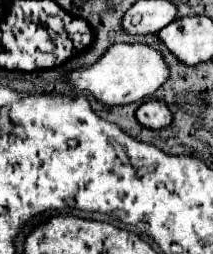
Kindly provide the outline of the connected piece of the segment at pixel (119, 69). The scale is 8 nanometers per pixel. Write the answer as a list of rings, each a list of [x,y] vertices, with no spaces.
[[[111,45],[93,65],[69,71],[65,81],[71,89],[89,91],[103,105],[129,105],[141,101],[155,93],[167,79],[169,69],[161,57],[161,53],[147,45]]]

